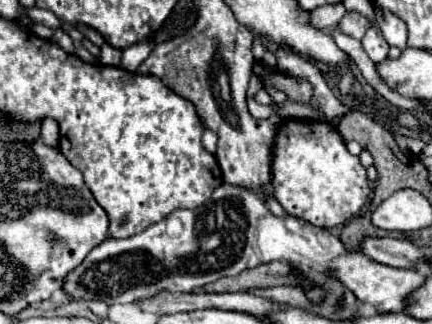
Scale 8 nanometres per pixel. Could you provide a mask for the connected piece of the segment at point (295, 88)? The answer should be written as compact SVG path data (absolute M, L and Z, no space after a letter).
M254 63L254 73L256 73L258 77L262 77L262 83L274 85L276 89L284 91L284 93L288 95L288 99L308 103L308 99L310 99L310 95L312 95L312 85L310 85L310 83L304 83L304 81L298 81L298 79L292 79L292 77L288 77L288 75L280 75L280 73L266 75L260 63Z

